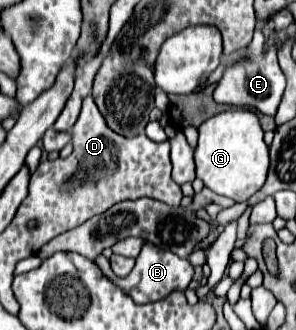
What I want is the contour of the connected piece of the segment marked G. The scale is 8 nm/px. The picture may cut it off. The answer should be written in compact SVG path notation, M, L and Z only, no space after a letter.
M227 110L211 116L199 128L195 146L195 172L207 188L213 192L233 198L235 202L247 202L267 178L269 170L269 148L263 142L263 130L257 116L247 110Z

